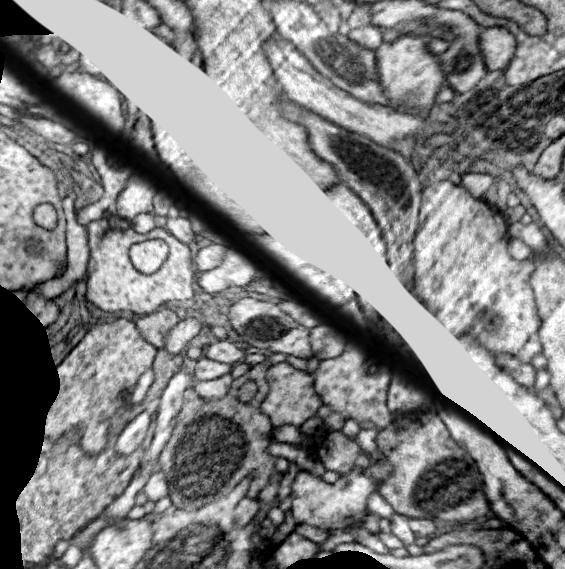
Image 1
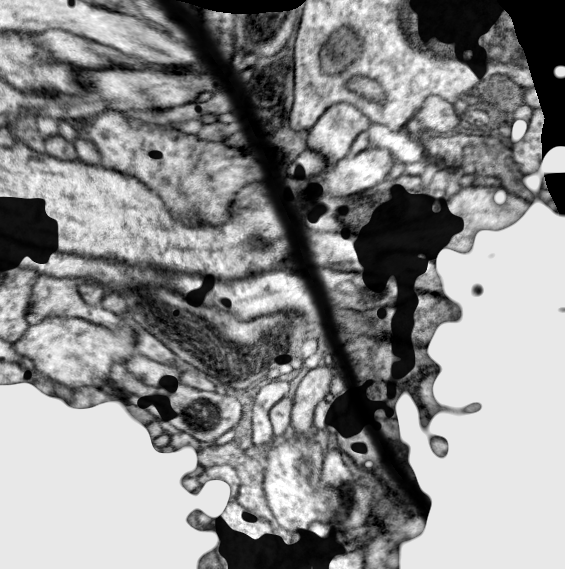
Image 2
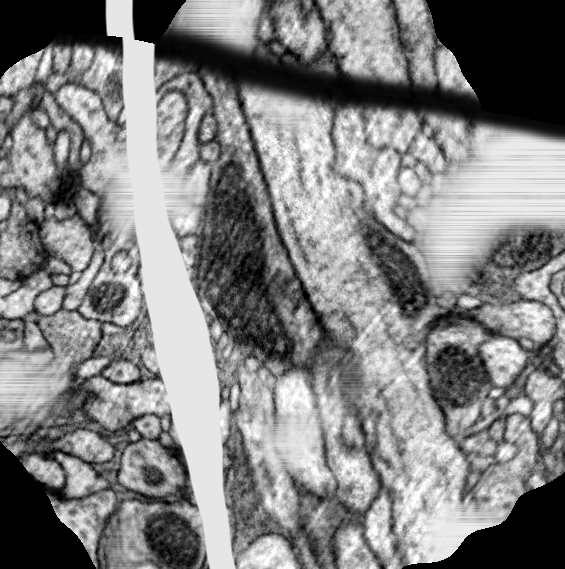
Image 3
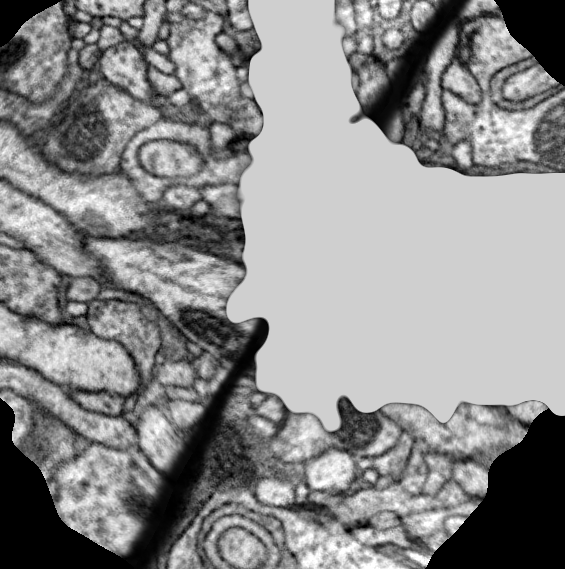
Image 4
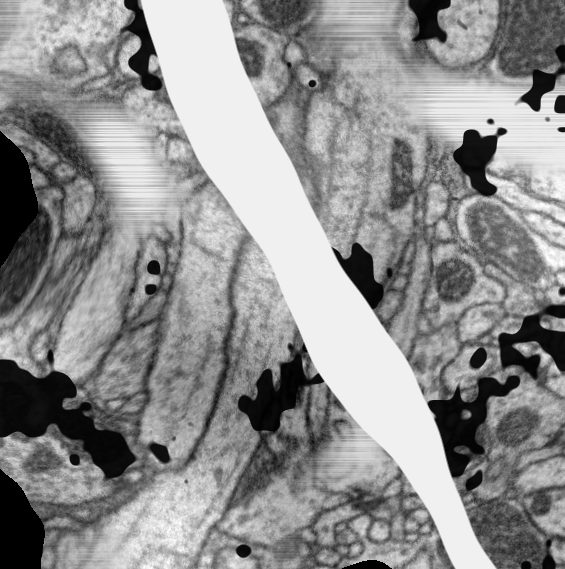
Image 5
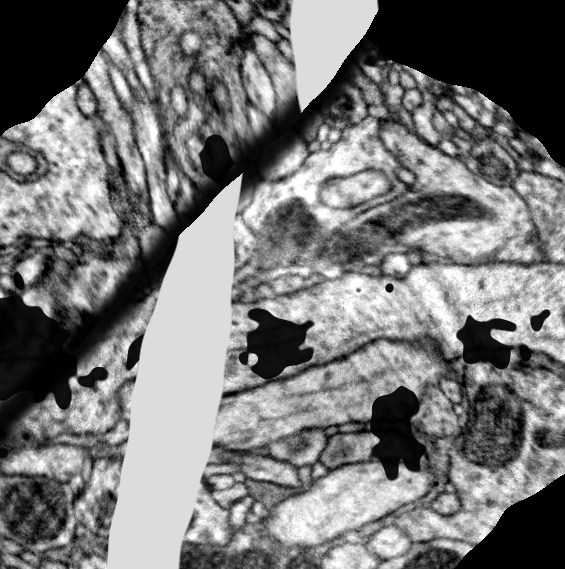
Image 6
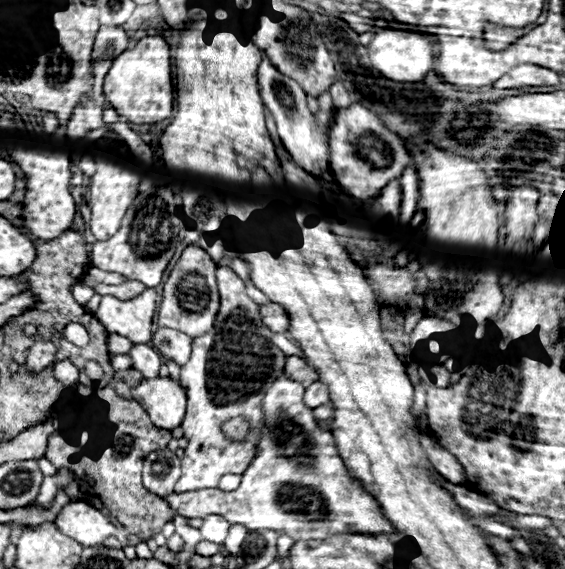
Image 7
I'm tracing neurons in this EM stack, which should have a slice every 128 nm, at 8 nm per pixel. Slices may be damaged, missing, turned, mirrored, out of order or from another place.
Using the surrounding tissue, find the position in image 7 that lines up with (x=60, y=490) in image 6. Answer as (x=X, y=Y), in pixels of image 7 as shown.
(x=296, y=80)

